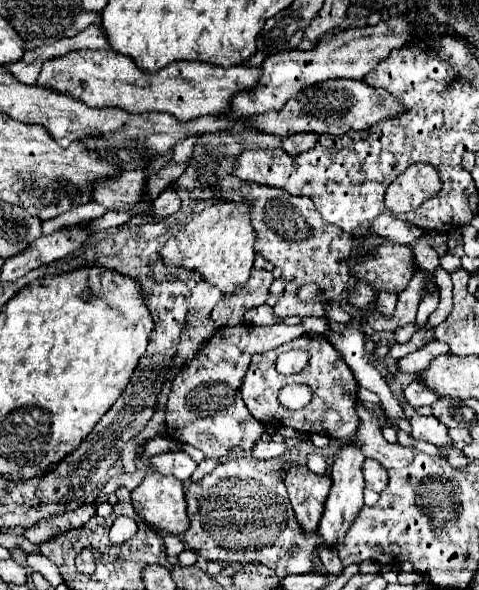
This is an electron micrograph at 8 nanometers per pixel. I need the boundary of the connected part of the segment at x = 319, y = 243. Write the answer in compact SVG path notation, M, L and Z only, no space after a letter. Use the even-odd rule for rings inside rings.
M226 176L220 180L218 196L224 200L254 200L252 202L252 222L258 230L258 240L254 244L256 252L264 256L274 268L280 268L286 282L284 292L274 304L274 314L278 318L286 316L324 316L324 308L330 300L338 300L346 290L350 278L350 266L340 266L352 254L352 236L326 224L322 214L316 210L308 196L292 196L282 188L254 186L250 182L238 180L236 176ZM304 284L318 284L320 292L310 300L298 298L298 288Z

